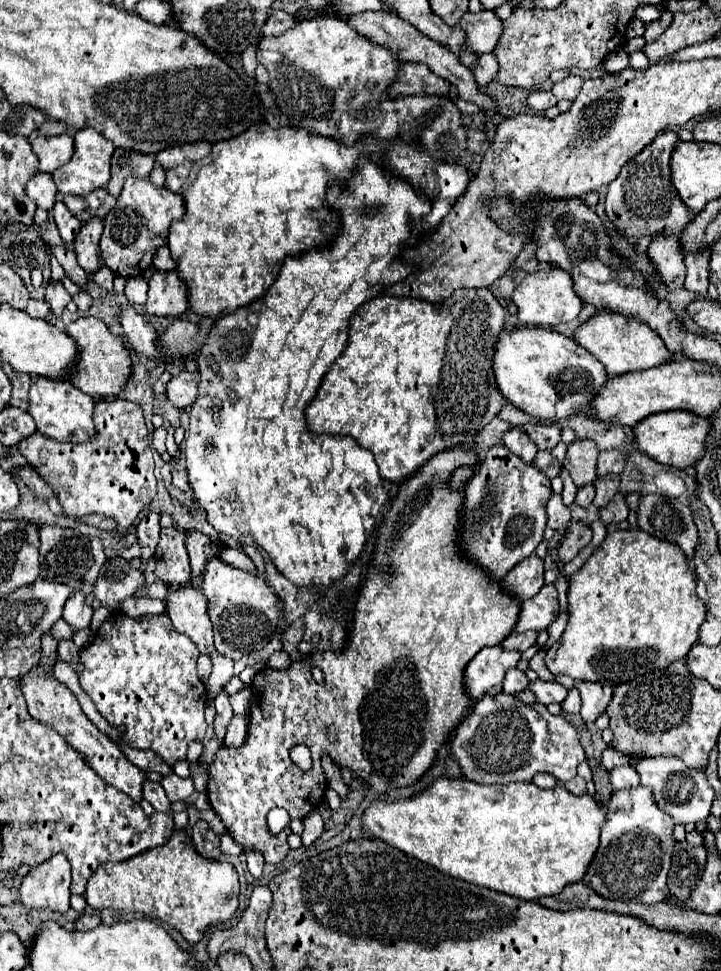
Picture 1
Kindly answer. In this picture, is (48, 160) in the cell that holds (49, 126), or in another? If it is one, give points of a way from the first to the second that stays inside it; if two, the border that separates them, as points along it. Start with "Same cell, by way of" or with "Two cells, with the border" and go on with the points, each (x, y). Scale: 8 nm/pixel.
Two cells, with the border (35, 134), (39, 134), (42, 136), (57, 136), (69, 131)

